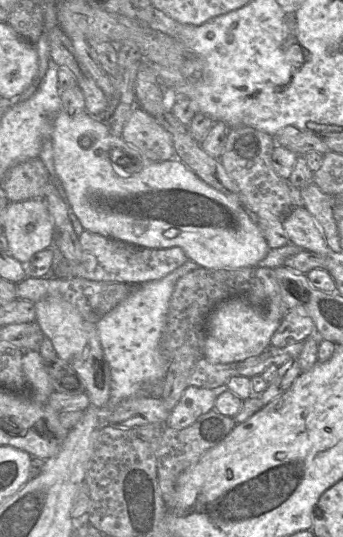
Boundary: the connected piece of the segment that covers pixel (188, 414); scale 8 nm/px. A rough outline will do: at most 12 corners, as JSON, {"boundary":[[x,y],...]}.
{"boundary":[[188,386],[164,425],[186,428],[214,408],[214,390]]}

